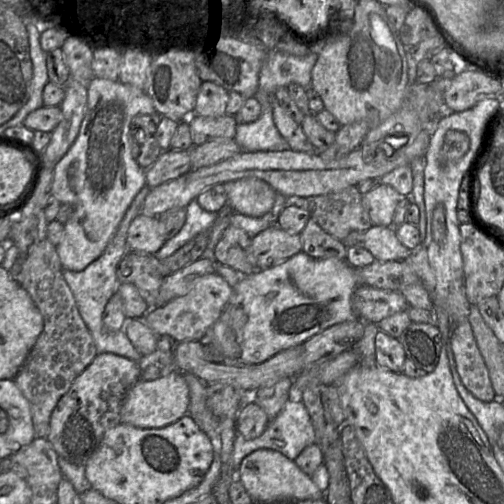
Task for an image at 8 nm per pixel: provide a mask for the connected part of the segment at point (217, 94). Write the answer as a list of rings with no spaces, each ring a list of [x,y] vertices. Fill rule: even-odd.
[[[206,81],[202,82],[197,94],[193,114],[202,117],[220,117],[226,115],[229,92],[222,86]]]

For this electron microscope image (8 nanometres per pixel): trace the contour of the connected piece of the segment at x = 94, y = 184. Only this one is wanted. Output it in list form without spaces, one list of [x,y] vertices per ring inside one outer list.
[[[98,77],[88,83],[87,106],[78,136],[55,165],[51,186],[51,194],[62,204],[69,204],[73,208],[72,215],[64,224],[62,238],[56,246],[63,269],[82,271],[104,252],[133,199],[146,185],[145,170],[134,160],[128,141],[132,119],[142,114],[158,114],[151,98],[143,90]]]

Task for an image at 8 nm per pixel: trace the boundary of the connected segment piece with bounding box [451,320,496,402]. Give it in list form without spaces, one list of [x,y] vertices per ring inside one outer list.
[[[468,320],[456,324],[451,338],[456,368],[464,387],[482,401],[493,401],[493,389],[486,363]]]

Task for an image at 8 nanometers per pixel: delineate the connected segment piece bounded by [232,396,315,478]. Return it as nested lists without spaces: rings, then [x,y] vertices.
[[[298,396],[291,397],[287,400],[279,414],[269,422],[268,426],[259,437],[247,440],[236,430],[232,453],[232,465],[236,472],[236,478],[237,470],[242,460],[258,449],[266,448],[275,450],[289,459],[295,460],[305,447],[313,443],[315,443],[315,431],[308,411]]]

